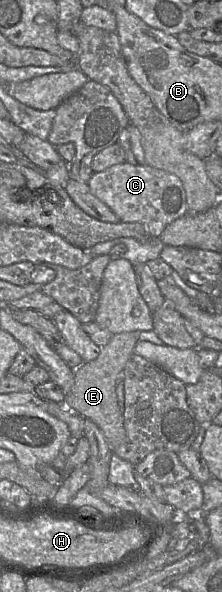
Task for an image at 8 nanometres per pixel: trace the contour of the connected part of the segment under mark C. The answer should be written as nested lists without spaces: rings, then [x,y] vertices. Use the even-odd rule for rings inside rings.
[[[126,161],[103,171],[94,172],[88,181],[91,193],[104,202],[125,223],[141,223],[152,238],[159,238],[173,221],[188,212],[185,191],[181,180],[174,174],[149,165],[132,165]]]

